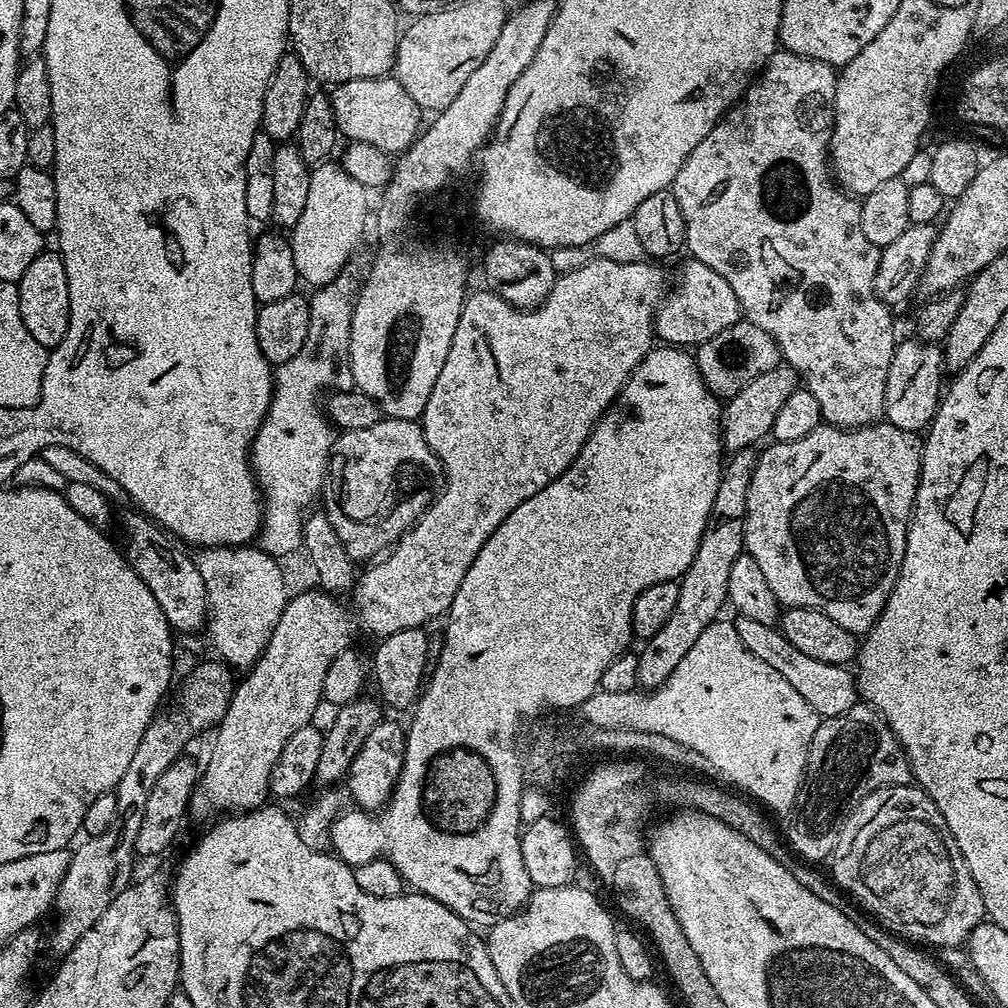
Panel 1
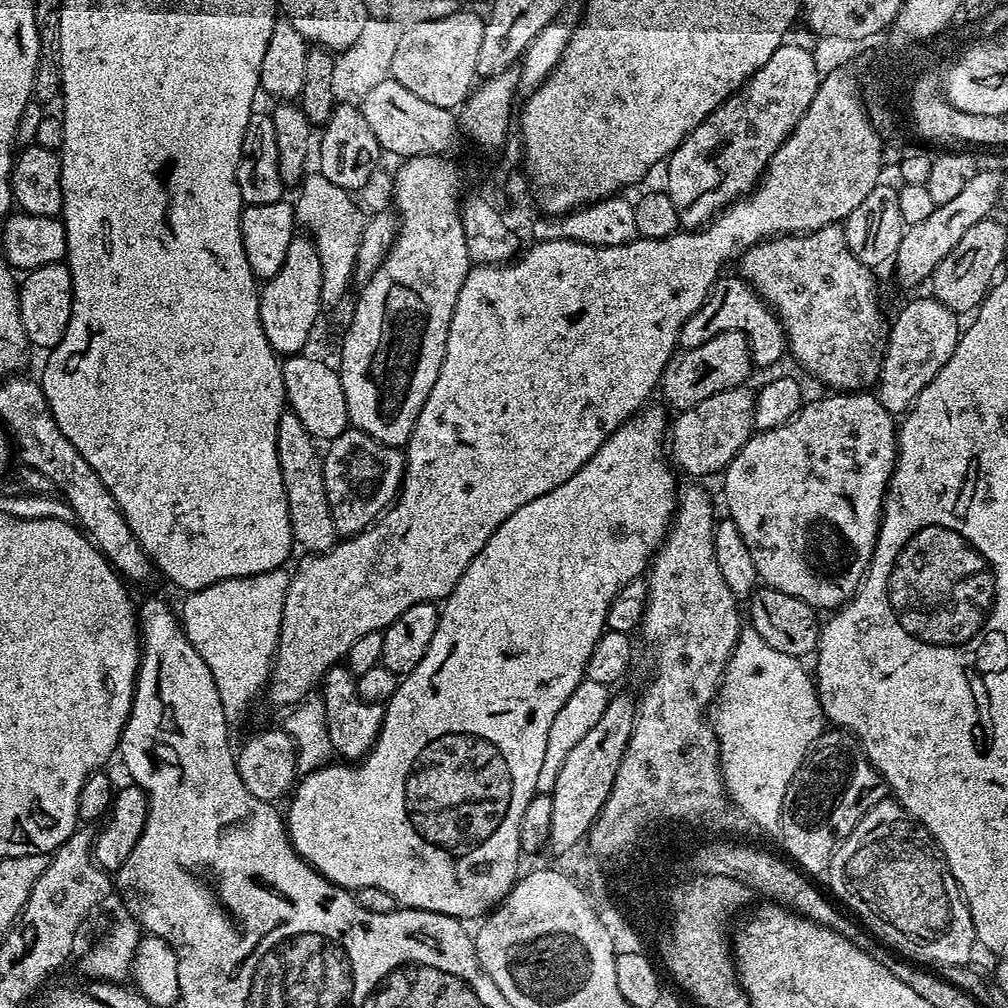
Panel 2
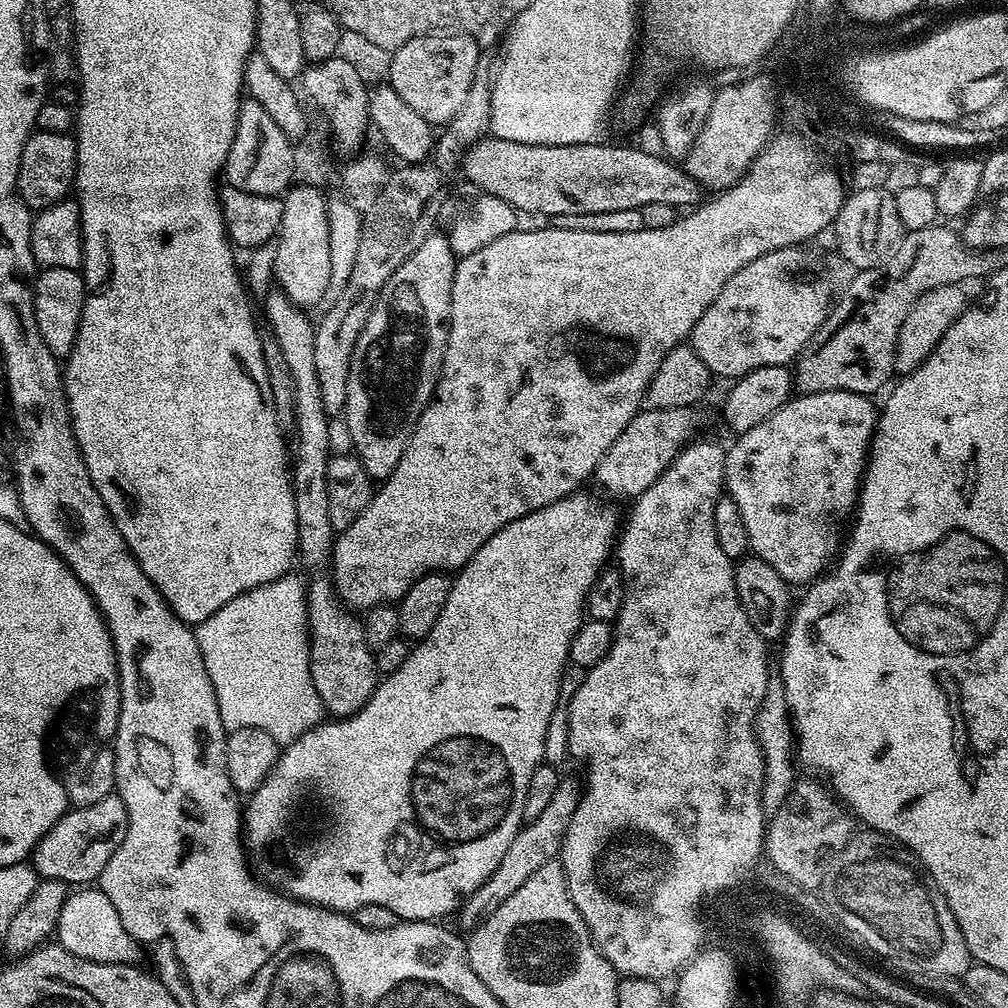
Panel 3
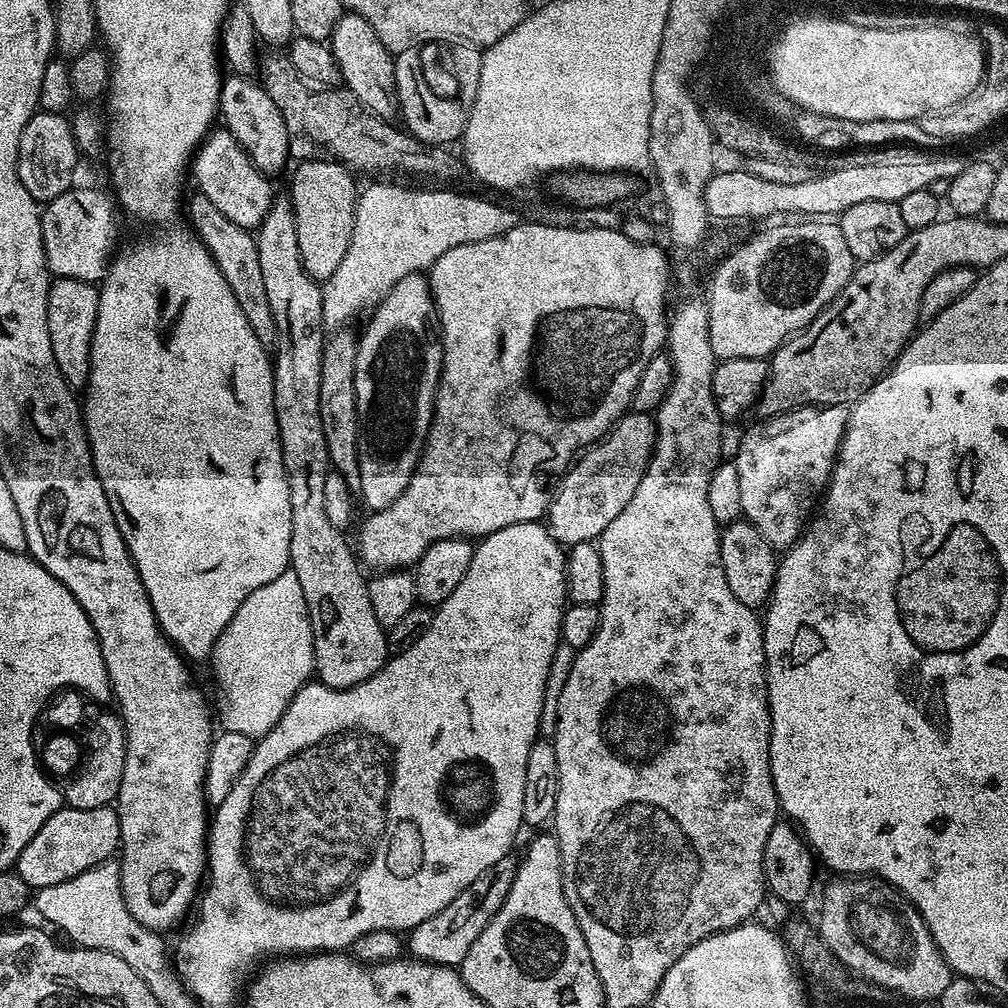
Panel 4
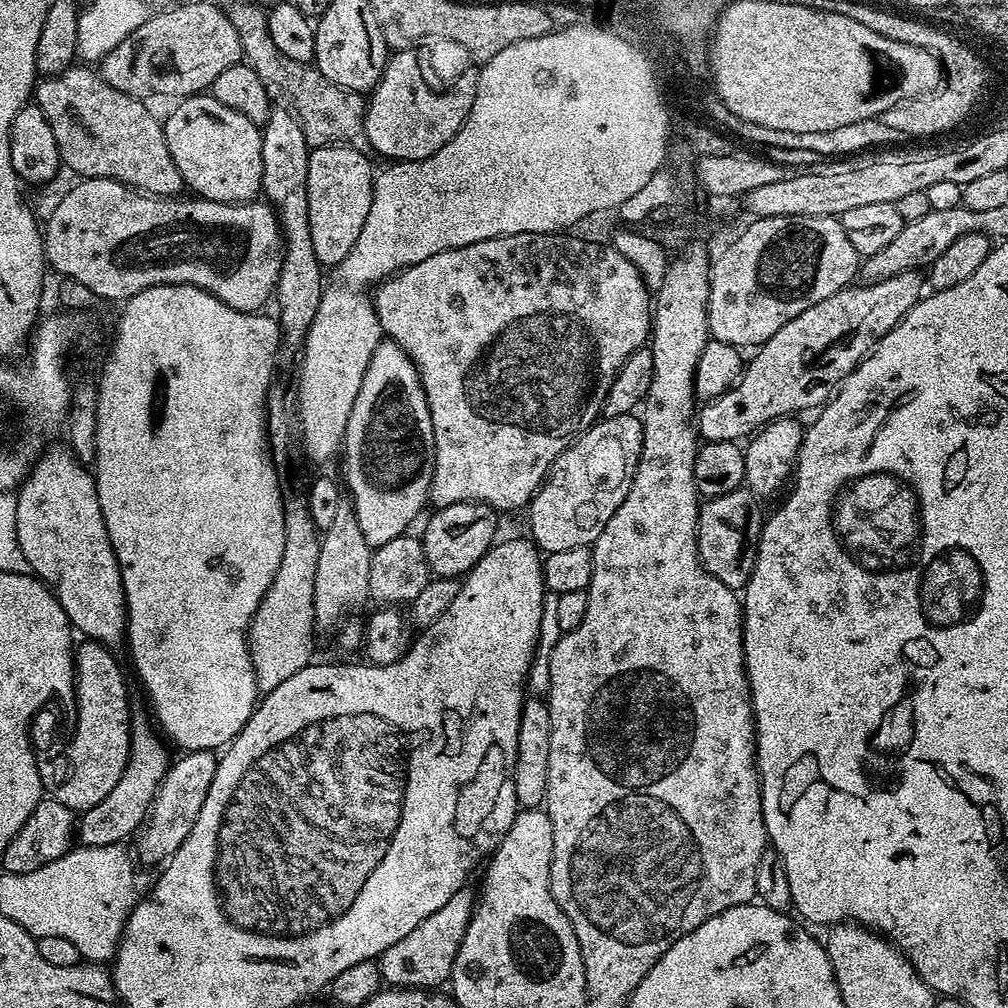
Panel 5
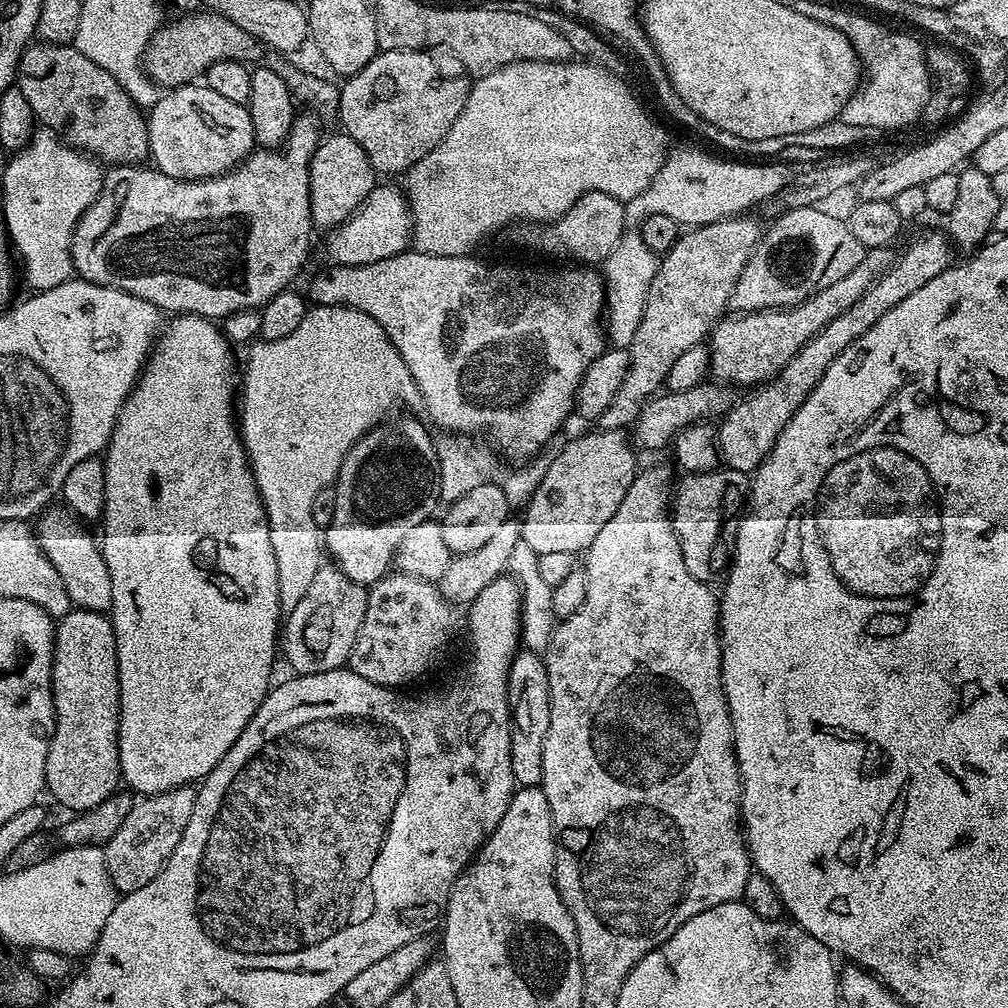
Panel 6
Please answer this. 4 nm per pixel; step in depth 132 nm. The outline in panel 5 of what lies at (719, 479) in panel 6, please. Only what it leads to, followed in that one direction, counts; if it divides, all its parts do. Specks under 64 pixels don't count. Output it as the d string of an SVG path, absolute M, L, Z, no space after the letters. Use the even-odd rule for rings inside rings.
M747 486L730 490L730 494L707 497L701 503L698 514L698 554L700 563L713 576L733 590L742 590L748 584L756 561L756 547L760 530L764 526L765 513L760 513L761 501Z

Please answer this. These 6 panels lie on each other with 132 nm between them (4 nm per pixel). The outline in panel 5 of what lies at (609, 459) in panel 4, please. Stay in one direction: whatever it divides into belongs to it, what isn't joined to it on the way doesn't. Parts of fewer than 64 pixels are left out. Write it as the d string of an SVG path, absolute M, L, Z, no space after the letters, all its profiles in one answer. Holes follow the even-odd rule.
M636 414L618 418L601 418L585 432L581 432L567 450L558 454L558 458L548 469L543 484L526 508L528 528L532 531L530 536L541 553L547 554L554 550L574 550L574 546L595 544L606 522L614 518L614 510L618 510L626 494L630 494L630 482L634 482L634 474L642 450L643 429L641 417Z

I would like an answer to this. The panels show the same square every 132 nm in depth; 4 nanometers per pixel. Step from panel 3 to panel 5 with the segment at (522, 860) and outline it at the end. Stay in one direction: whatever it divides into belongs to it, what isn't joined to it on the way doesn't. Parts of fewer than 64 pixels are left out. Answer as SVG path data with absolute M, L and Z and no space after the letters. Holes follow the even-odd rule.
M468 886L458 889L454 898L446 902L446 906L434 910L430 918L418 922L418 926L414 926L414 930L410 930L406 938L398 938L394 946L390 946L380 955L380 979L385 985L394 988L436 990L451 981L454 958L458 958L458 946L462 946L466 926L470 926L472 910L478 899L477 893L473 889L471 892L470 889Z

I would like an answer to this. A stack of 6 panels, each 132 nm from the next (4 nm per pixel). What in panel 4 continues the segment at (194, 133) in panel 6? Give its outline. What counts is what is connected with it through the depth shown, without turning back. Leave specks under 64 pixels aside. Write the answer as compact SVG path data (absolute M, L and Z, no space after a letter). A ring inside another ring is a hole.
M226 130L213 131L196 149L196 155L190 165L190 172L196 175L199 195L210 198L234 226L249 230L260 227L272 205L273 181L250 163L240 148L240 143Z

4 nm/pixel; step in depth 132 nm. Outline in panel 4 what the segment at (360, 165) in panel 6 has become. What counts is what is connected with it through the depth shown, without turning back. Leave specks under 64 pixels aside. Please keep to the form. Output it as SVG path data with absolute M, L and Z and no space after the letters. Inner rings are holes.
M301 160L295 167L290 199L298 230L298 250L304 269L313 280L323 282L334 274L342 258L346 258L354 230L358 187L352 181L353 173L335 160Z

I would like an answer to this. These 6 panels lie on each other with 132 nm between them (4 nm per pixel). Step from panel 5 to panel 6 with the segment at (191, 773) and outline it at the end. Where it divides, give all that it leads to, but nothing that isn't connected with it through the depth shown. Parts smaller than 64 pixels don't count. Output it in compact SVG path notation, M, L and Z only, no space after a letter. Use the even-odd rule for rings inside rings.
M185 786L159 792L156 796L144 796L133 803L130 814L122 818L122 826L118 826L114 838L103 845L106 870L117 893L142 890L150 878L163 870L186 830L186 822L190 822L190 814L194 814L195 801L196 788Z

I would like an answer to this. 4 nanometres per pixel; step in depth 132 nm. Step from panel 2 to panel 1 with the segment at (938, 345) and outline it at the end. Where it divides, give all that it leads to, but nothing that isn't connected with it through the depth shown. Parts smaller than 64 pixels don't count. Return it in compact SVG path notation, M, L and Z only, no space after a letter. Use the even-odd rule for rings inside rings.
M919 338L901 339L890 362L890 374L886 374L886 398L884 416L887 423L907 432L923 433L936 417L936 408L942 399L942 385L946 369L944 353L937 345L925 344Z

